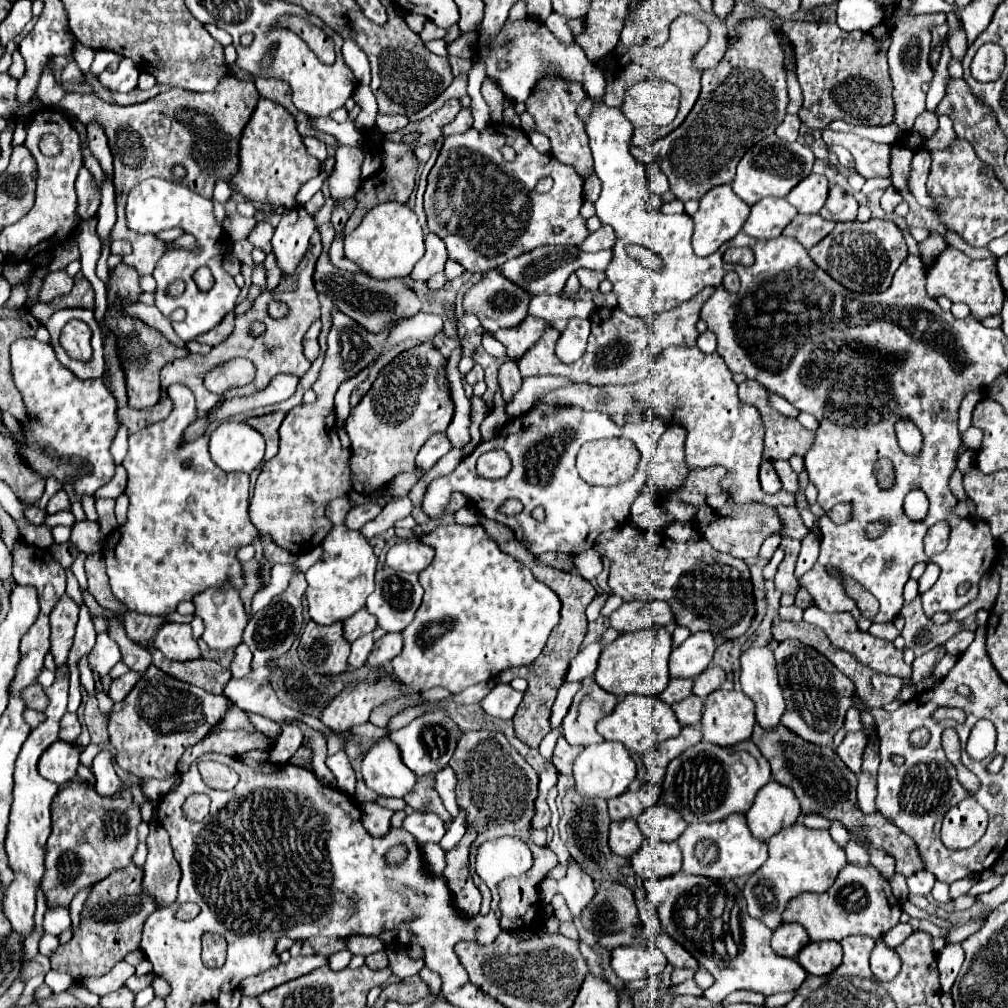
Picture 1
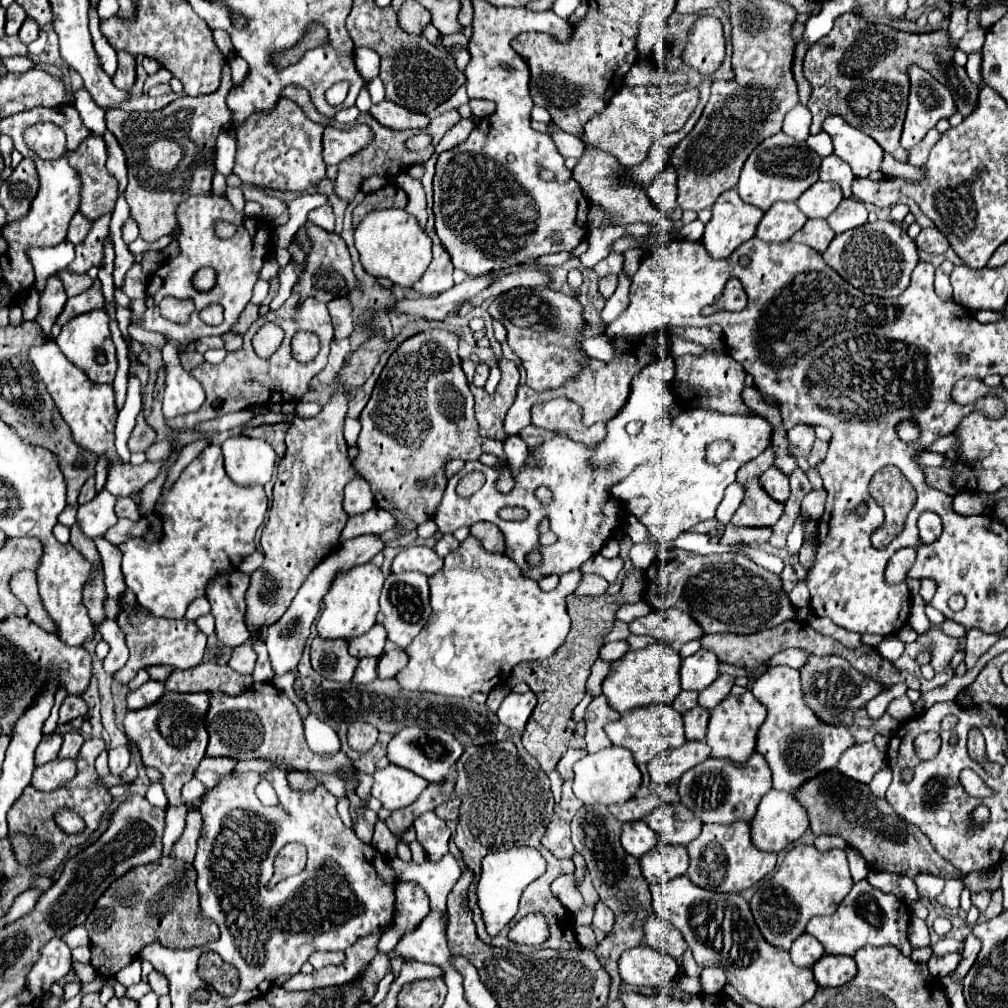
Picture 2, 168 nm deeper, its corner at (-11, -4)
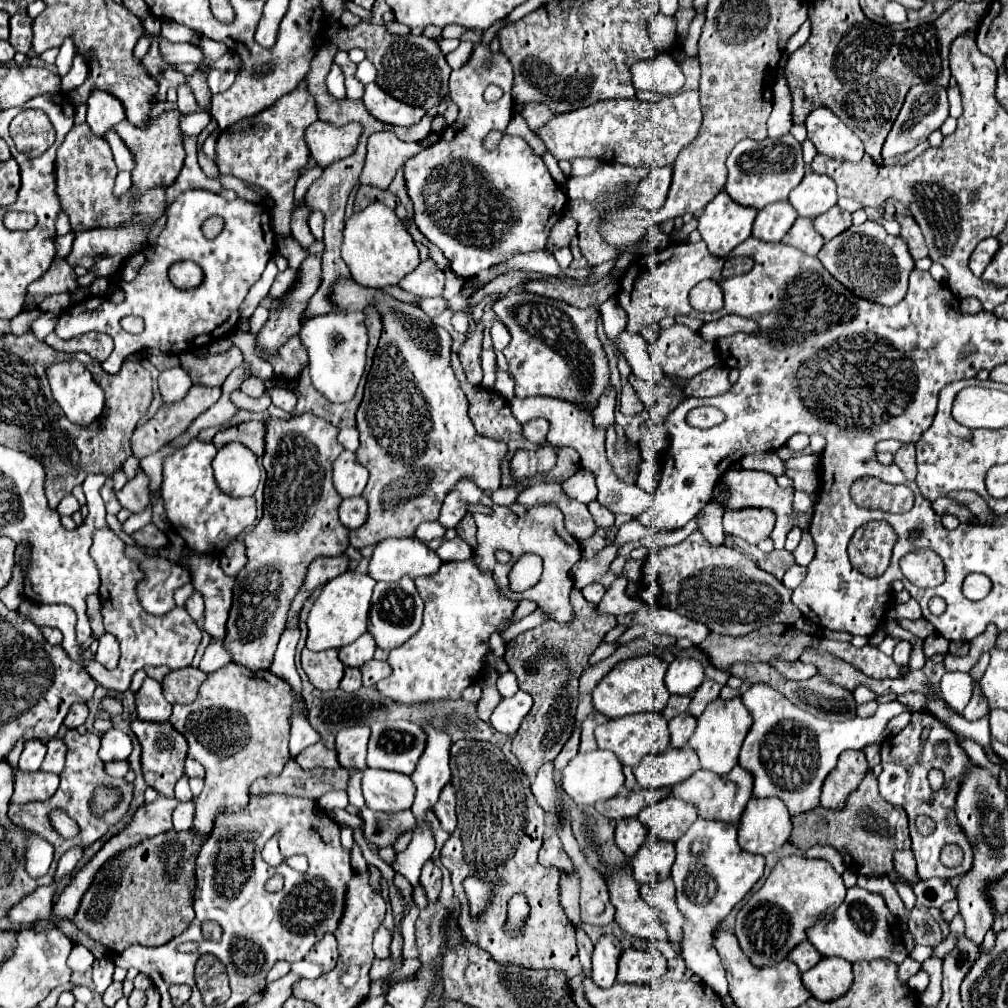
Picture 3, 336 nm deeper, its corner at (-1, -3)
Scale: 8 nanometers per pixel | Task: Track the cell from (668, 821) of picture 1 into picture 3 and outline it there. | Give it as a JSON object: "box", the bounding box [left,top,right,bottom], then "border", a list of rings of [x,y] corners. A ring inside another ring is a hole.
{"box":[638,796,696,842],"border":[[[668,796],[658,804],[650,804],[650,808],[644,808],[638,814],[638,820],[644,824],[650,836],[668,842],[676,842],[696,818],[696,808],[674,796]]]}

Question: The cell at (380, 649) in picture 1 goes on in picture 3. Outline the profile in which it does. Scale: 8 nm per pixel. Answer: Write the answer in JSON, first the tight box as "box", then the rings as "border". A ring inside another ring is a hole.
{"box":[360,660,392,686],"border":[[[370,660],[360,670],[362,670],[364,686],[374,686],[376,682],[390,676],[390,672],[392,672],[392,668],[390,668],[390,664],[386,660]]]}

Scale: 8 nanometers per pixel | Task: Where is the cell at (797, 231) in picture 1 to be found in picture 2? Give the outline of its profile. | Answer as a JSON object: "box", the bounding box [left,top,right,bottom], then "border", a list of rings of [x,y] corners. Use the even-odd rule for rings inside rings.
{"box":[792,219,834,253],"border":[[[808,219],[806,225],[792,237],[792,241],[804,243],[816,249],[818,253],[824,253],[832,239],[834,239],[834,231],[830,229],[826,219]]]}

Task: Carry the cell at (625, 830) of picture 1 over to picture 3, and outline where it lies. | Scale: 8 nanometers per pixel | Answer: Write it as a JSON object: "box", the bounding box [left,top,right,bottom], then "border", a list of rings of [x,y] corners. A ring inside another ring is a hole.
{"box":[614,818,646,858],"border":[[[626,818],[616,824],[614,842],[628,858],[632,858],[634,852],[638,852],[638,848],[644,844],[644,838],[646,838],[646,828],[640,824],[638,818]]]}

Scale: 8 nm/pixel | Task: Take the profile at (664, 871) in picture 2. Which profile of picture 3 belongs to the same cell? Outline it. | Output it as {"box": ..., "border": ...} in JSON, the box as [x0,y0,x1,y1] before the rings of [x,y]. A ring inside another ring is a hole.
{"box":[630,840,676,884],"border":[[[654,840],[654,842],[642,844],[642,848],[630,860],[634,880],[638,884],[654,884],[668,878],[674,858],[676,858],[676,852],[672,842]]]}

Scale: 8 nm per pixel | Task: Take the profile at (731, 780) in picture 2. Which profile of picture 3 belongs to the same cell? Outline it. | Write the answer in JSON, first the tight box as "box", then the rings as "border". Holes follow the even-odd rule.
{"box":[672,766,754,824],"border":[[[738,766],[732,772],[728,772],[728,776],[718,776],[708,770],[698,770],[694,772],[694,776],[678,782],[678,786],[672,788],[672,794],[676,798],[690,802],[698,810],[698,816],[704,820],[720,820],[720,822],[736,824],[748,800],[752,798],[752,784],[754,784],[754,776],[742,768],[742,788],[738,788]]]}

